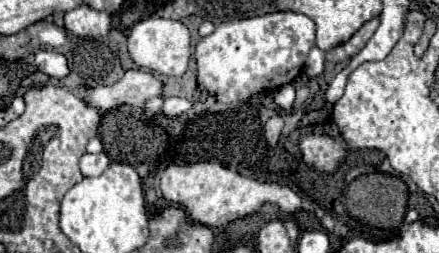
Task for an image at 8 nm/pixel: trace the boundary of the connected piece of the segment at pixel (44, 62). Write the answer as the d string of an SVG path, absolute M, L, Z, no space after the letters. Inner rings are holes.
M40 50L36 52L34 64L38 66L40 72L48 74L50 78L64 78L70 70L68 70L68 60L64 54L54 52L54 50Z

